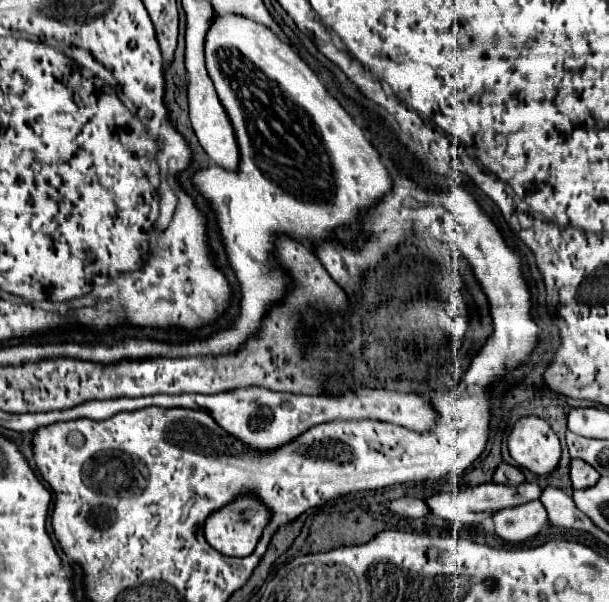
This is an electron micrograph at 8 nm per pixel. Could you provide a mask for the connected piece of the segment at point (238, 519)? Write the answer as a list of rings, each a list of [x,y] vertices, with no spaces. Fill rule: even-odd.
[[[238,498],[236,502],[228,504],[226,508],[220,508],[214,512],[204,526],[204,536],[212,548],[222,552],[224,556],[248,556],[252,548],[256,548],[256,542],[262,534],[262,528],[266,526],[270,518],[270,512],[252,498]]]

